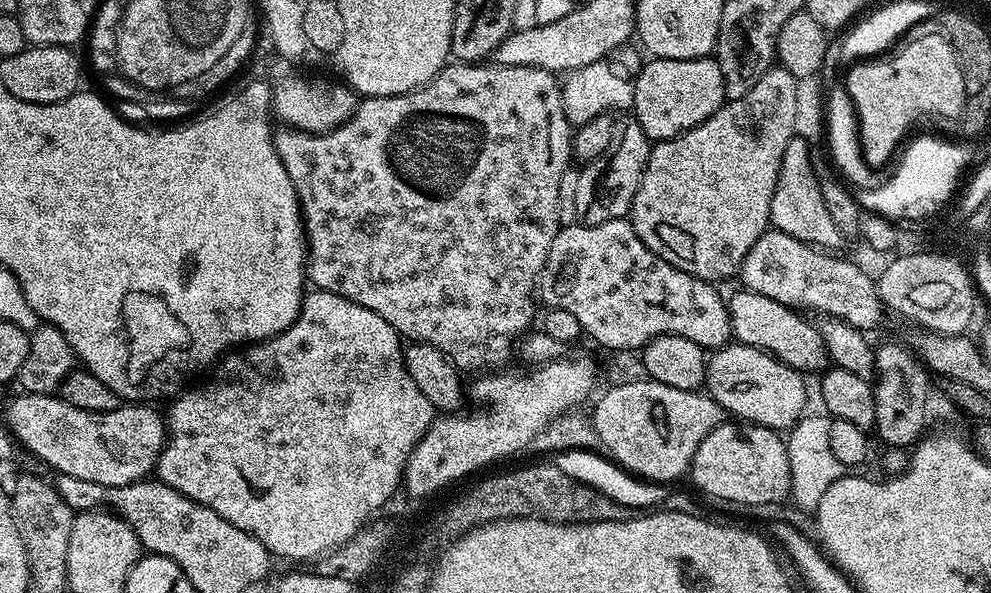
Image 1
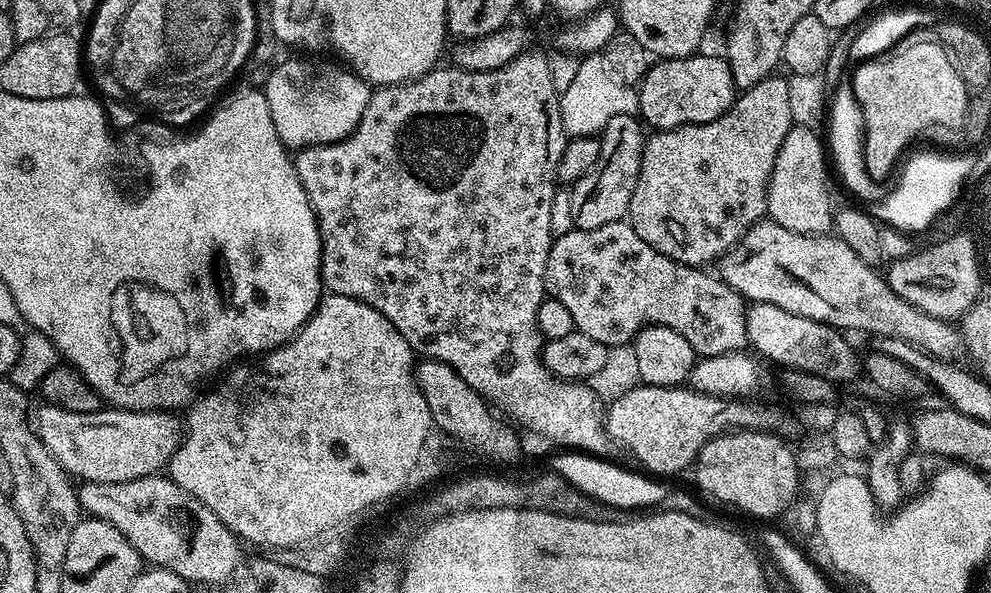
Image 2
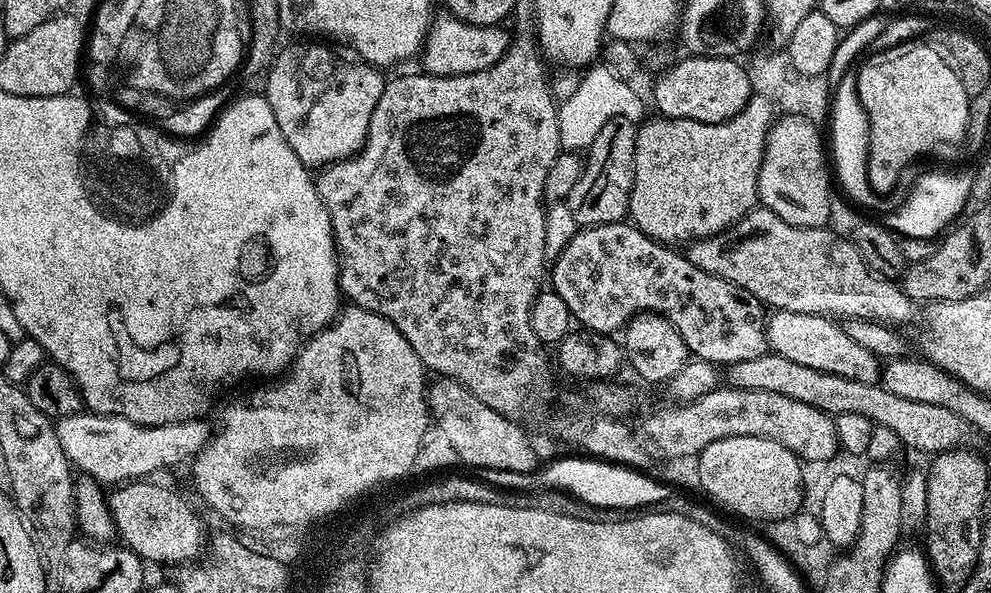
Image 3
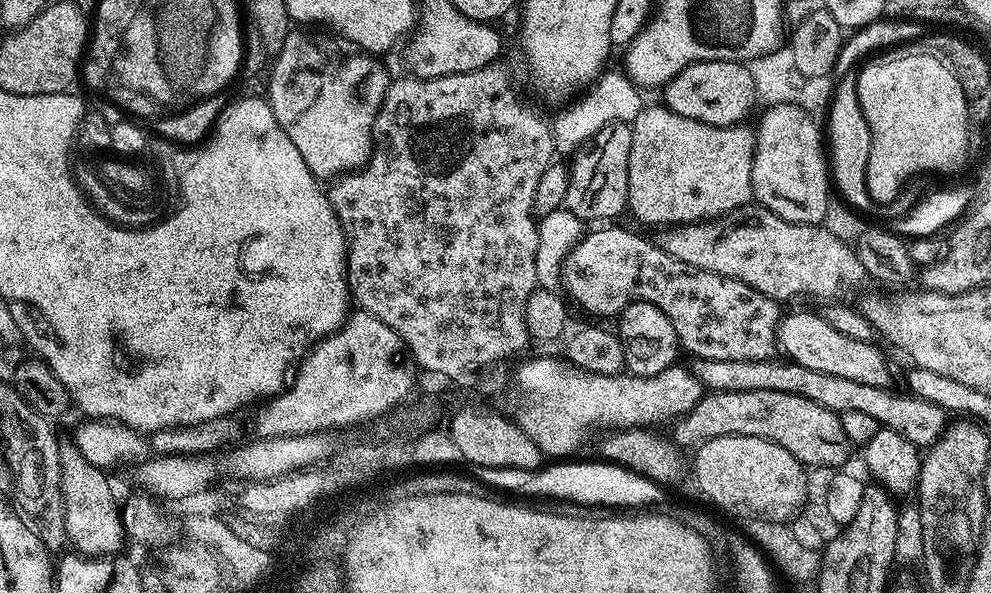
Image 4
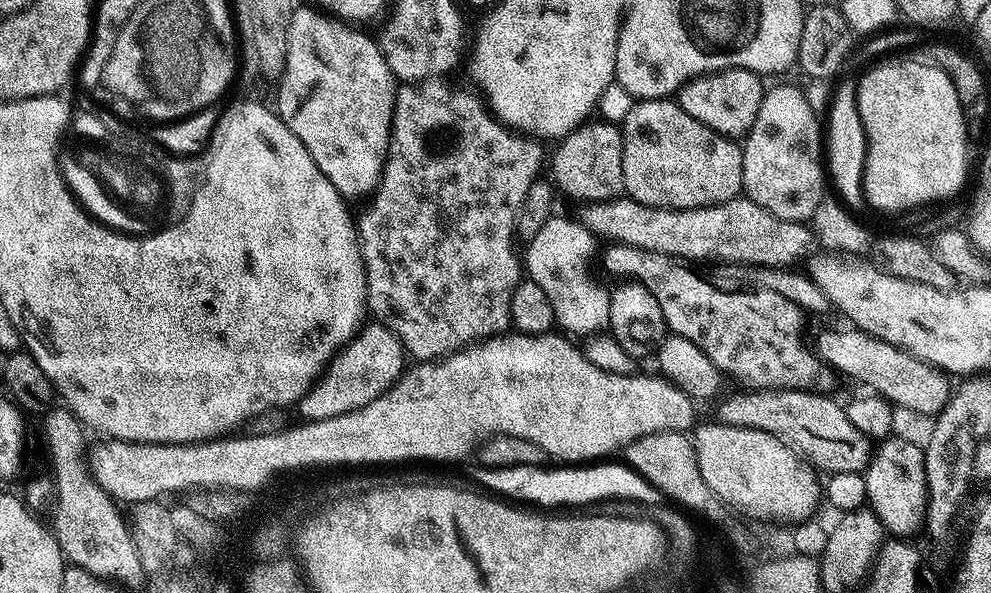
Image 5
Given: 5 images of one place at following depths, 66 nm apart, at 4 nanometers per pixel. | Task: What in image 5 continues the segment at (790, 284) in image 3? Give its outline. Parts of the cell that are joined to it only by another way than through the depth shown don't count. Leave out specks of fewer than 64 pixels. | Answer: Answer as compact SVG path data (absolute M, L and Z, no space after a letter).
M617 198L585 207L582 222L592 231L593 236L604 242L629 244L654 254L674 256L685 262L712 260L722 264L740 264L753 268L788 270L814 247L813 230L807 223L798 220L783 220L770 210L758 206L753 200L737 198L724 204L711 204L705 208L651 208L642 206L637 200Z

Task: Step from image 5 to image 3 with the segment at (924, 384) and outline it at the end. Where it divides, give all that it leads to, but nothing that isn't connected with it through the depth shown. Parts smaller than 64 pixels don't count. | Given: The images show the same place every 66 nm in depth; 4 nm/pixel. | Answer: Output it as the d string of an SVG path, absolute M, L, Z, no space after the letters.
M776 310L767 317L766 331L769 349L780 356L814 370L826 370L826 374L842 374L842 378L854 378L858 382L880 383L882 364L878 357L866 350L866 346L858 346L858 342L854 342L854 338L827 315Z

